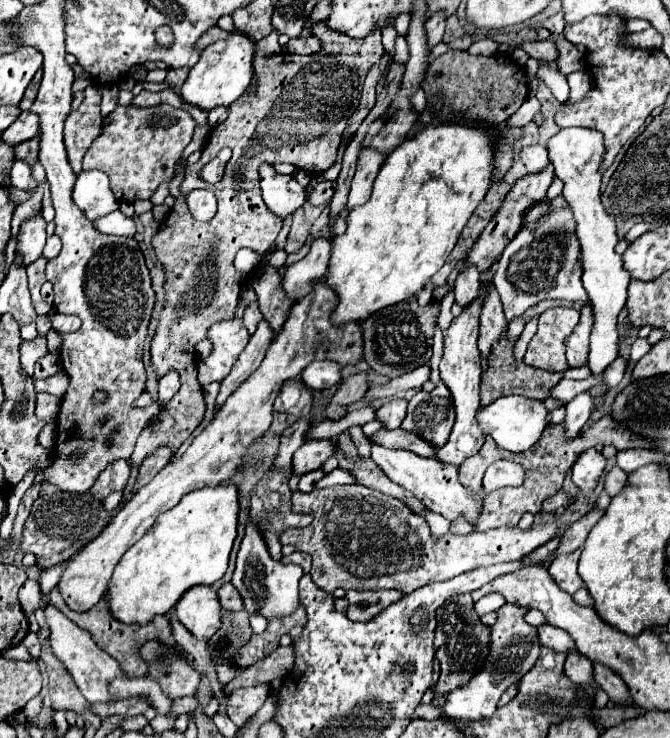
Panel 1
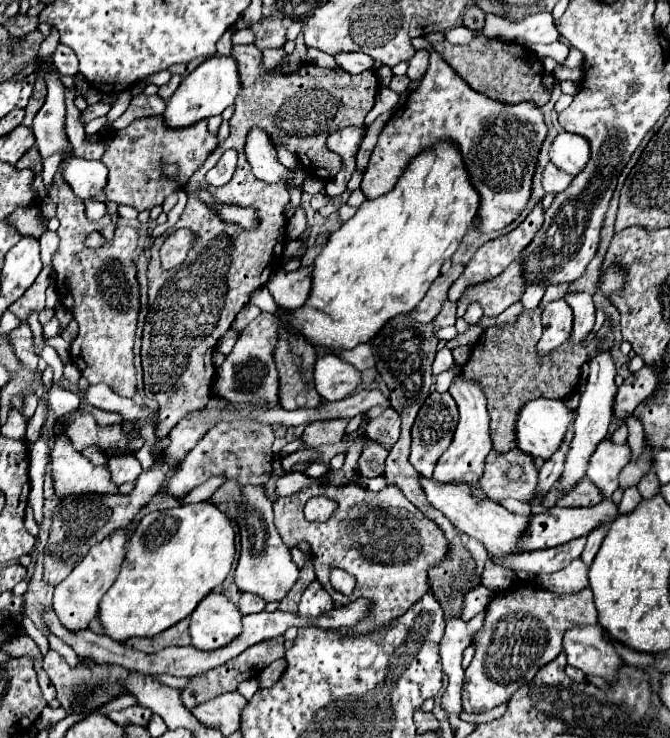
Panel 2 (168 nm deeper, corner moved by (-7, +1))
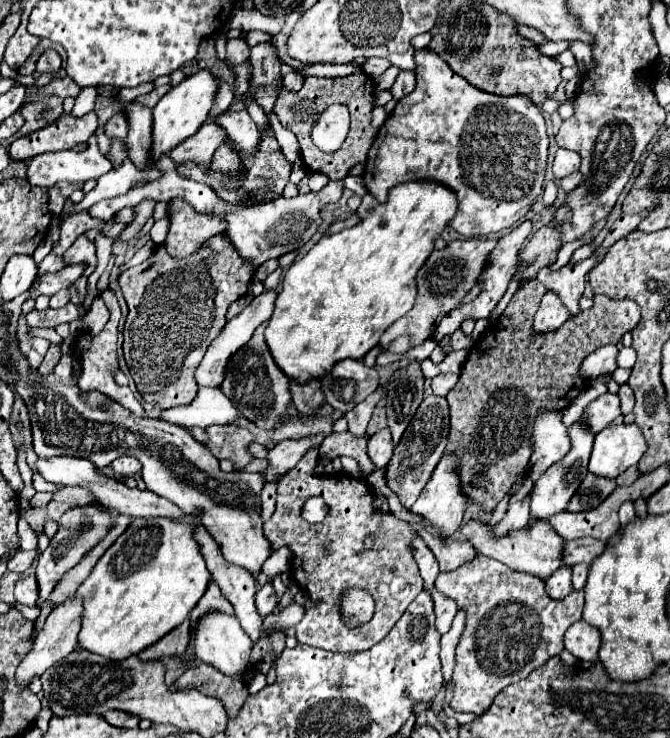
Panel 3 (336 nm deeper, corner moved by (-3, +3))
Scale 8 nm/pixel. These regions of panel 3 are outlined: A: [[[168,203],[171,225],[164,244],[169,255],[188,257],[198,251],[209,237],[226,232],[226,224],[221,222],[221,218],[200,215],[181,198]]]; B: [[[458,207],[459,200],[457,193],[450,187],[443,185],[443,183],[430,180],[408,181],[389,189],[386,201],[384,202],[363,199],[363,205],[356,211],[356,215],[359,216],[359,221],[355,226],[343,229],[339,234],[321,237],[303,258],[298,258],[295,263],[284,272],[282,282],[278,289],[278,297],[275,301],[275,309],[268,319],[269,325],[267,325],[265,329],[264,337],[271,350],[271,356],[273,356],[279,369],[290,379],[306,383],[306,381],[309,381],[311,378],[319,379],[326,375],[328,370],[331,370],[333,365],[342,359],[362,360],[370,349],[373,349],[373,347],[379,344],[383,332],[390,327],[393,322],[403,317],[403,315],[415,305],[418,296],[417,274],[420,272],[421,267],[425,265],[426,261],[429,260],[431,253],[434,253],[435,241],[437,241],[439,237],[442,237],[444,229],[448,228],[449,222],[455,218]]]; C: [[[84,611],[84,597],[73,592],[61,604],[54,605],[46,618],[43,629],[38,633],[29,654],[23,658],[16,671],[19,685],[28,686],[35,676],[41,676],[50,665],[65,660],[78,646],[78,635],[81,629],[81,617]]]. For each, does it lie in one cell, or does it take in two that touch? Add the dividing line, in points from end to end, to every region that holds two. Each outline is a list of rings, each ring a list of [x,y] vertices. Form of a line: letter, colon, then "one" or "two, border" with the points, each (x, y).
A: one
B: one
C: one

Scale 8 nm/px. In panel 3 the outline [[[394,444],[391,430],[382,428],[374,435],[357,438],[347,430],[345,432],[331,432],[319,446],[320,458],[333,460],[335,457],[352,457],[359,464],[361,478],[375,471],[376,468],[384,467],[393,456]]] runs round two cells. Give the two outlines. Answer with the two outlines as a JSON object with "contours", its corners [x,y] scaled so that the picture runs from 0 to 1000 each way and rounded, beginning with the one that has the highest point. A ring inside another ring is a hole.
{"contours":[[[[570,580],[558,589],[549,591],[549,619],[554,619],[561,634],[573,633],[587,618],[588,602],[584,583]]],[[[519,583],[509,587],[497,584],[488,589],[476,604],[476,617],[488,623],[509,621],[513,617],[525,619],[536,629],[540,650],[546,650],[561,636],[554,619],[549,619],[549,593],[528,592]]]]}

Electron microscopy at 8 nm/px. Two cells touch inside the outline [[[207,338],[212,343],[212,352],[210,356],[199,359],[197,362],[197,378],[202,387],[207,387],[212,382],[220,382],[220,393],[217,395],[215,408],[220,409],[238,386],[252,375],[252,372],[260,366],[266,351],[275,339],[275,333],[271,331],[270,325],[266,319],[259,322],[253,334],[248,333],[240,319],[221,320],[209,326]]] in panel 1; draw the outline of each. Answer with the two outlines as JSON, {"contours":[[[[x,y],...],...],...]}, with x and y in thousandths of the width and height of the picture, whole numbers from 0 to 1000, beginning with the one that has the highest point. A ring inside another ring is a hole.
{"contours":[[[[360,432],[330,434],[312,442],[309,458],[316,465],[316,477],[294,491],[297,520],[309,524],[316,518],[331,519],[367,472],[373,457]]],[[[397,432],[387,436],[382,447],[375,453],[373,461],[345,499],[343,507],[334,511],[328,523],[328,533],[324,535],[321,553],[328,554],[355,523],[376,508],[376,504],[388,496],[397,476],[410,459],[410,451],[404,449]]]]}

